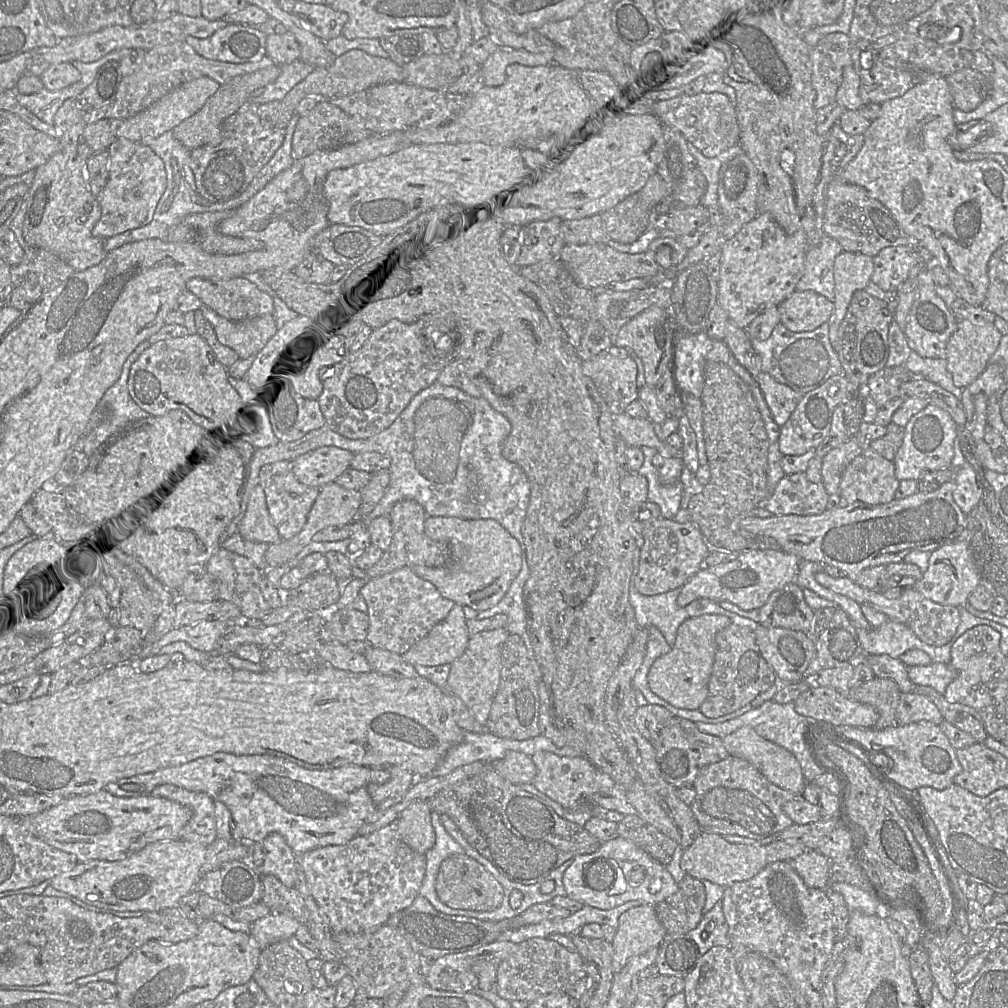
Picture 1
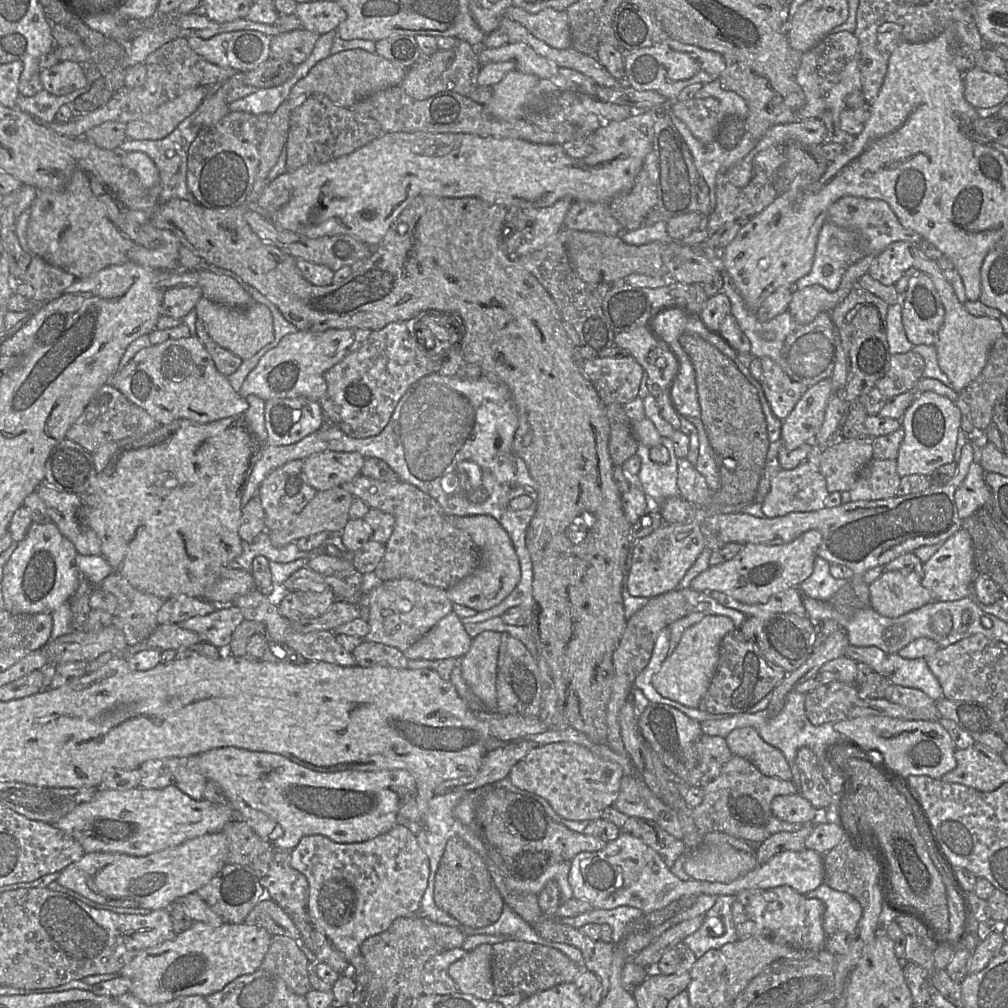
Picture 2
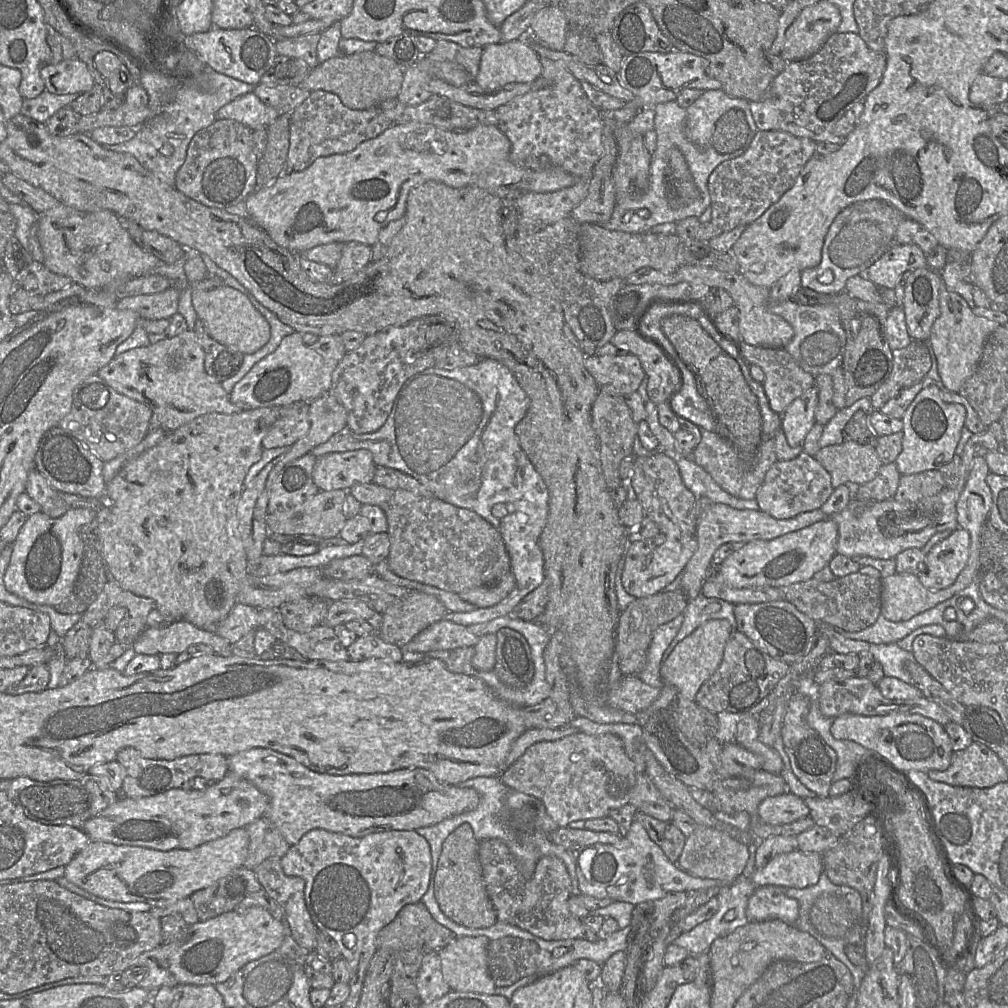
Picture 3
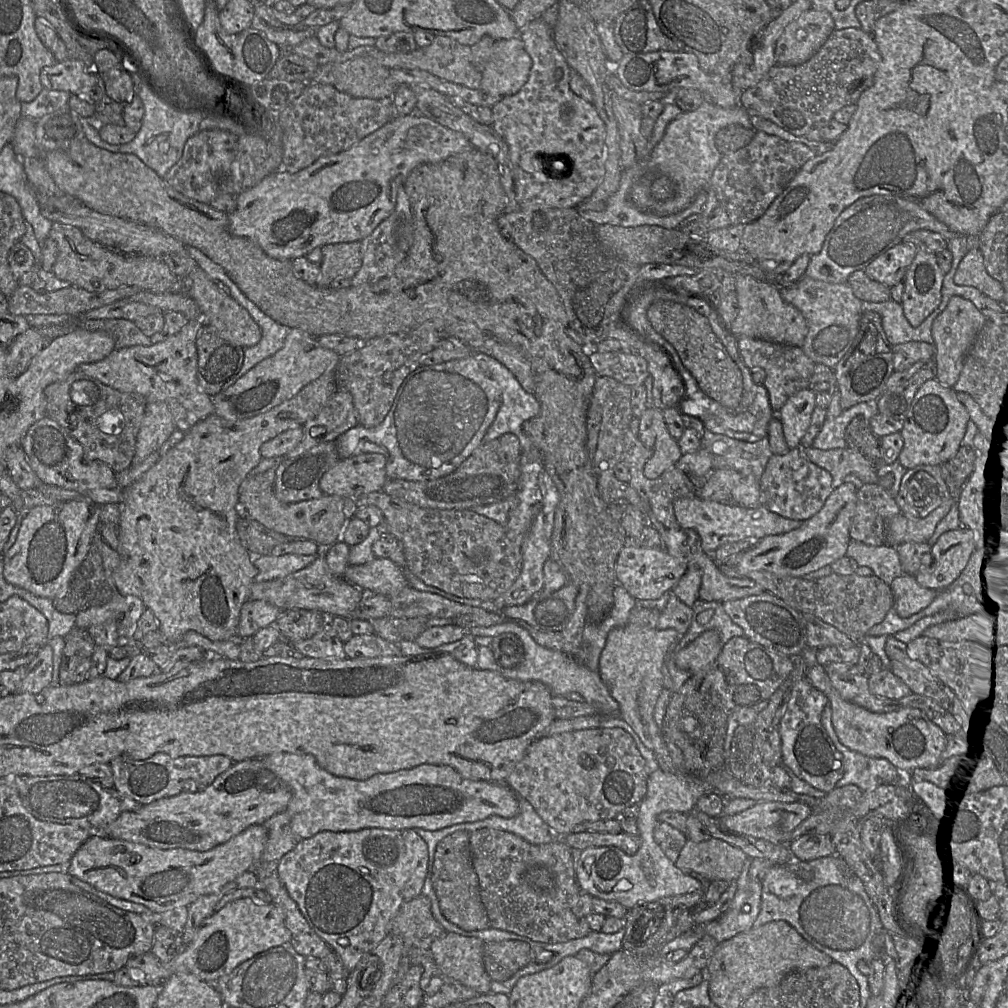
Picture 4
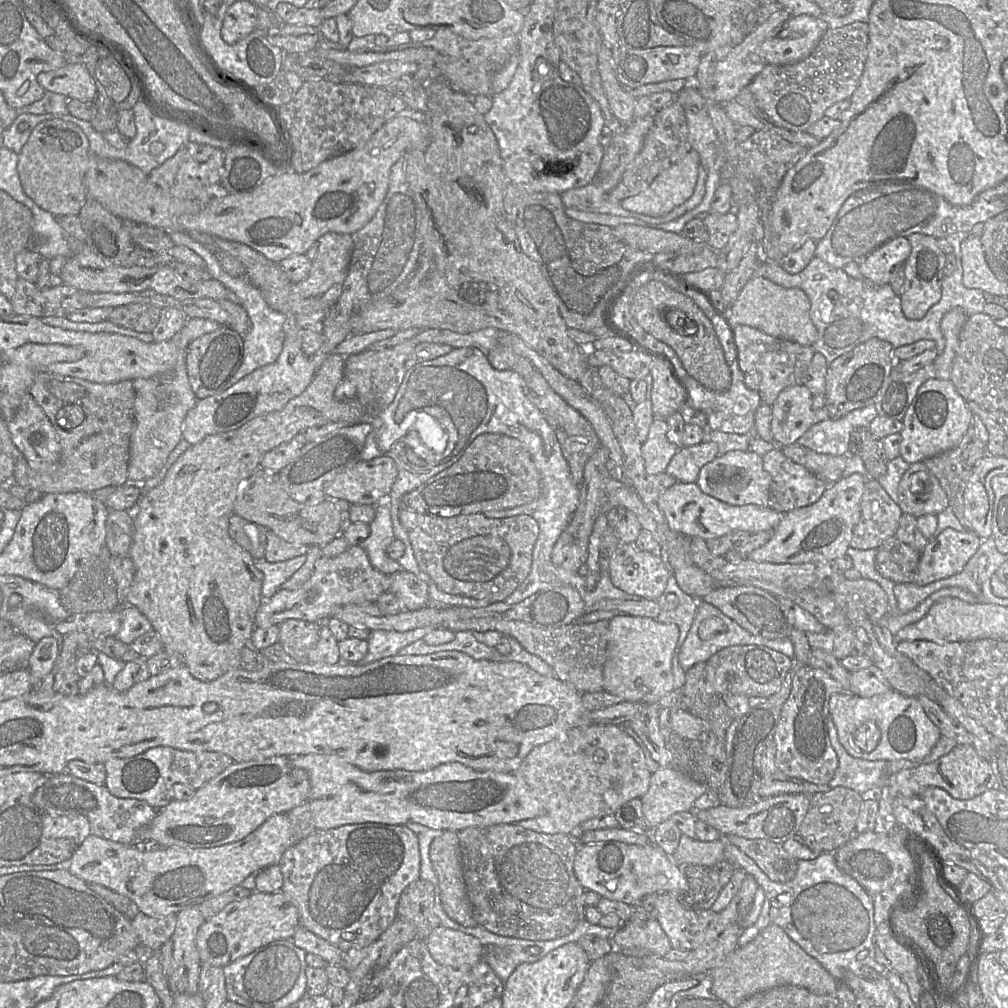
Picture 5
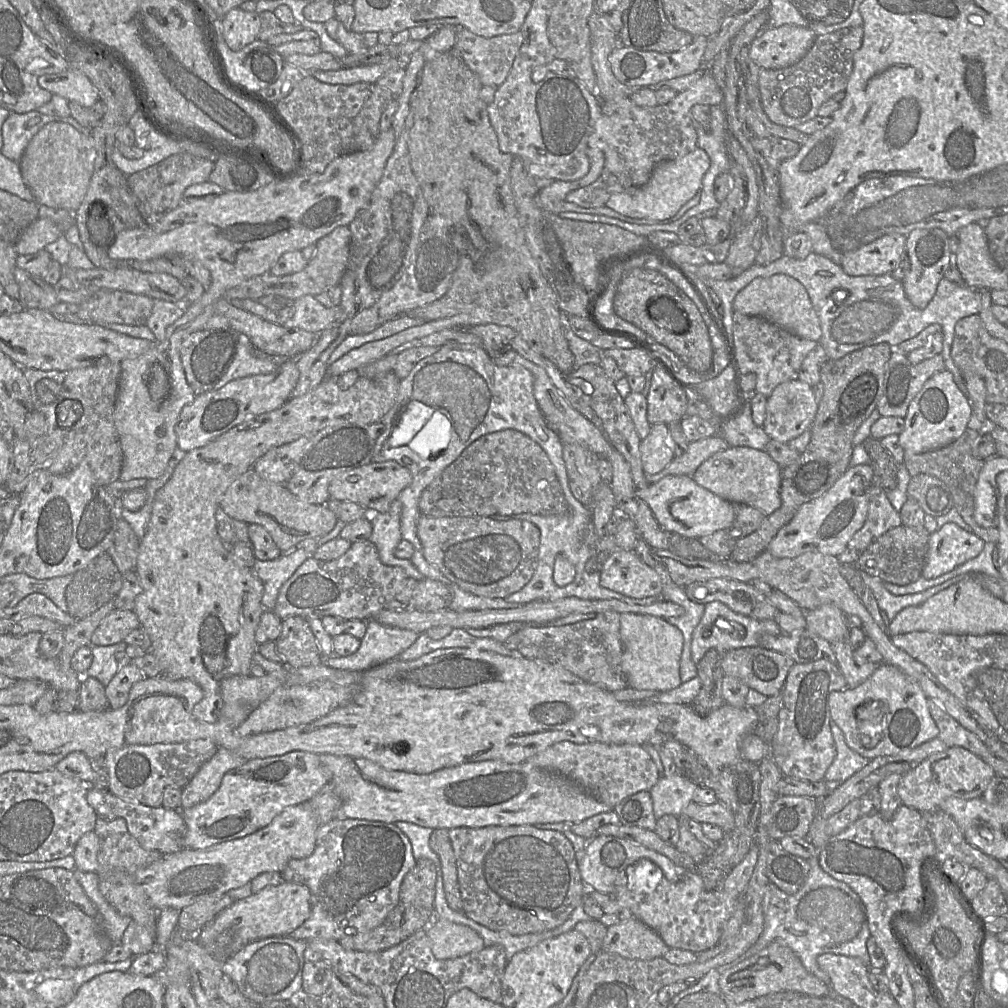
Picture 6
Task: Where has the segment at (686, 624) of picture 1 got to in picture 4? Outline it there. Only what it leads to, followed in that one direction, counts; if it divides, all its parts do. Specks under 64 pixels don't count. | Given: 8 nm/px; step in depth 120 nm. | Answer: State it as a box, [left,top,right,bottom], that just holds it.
[675,630,723,680]

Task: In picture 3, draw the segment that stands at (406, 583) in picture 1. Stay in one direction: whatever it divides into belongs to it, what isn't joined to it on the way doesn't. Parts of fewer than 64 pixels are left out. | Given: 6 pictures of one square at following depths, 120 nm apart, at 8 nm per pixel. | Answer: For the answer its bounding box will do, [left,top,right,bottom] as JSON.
[377,590,447,648]

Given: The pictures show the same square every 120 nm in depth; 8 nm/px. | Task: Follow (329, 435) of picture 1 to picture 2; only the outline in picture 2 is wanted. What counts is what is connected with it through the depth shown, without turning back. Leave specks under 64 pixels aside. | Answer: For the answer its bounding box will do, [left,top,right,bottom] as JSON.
[241,373,537,625]

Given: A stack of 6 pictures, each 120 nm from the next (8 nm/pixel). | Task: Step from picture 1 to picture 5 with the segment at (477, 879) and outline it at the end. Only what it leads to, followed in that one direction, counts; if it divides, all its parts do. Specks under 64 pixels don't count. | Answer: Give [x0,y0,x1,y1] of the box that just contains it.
[429,831,477,926]

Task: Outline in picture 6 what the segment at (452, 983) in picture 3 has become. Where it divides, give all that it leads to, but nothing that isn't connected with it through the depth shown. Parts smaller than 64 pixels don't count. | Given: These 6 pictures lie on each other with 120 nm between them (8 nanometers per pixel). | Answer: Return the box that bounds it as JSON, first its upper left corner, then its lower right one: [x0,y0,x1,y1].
[427,919,485,960]

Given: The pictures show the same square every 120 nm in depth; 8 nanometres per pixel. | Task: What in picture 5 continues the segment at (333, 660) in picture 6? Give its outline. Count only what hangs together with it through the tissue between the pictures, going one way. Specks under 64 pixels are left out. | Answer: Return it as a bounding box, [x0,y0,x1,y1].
[359,626,435,664]

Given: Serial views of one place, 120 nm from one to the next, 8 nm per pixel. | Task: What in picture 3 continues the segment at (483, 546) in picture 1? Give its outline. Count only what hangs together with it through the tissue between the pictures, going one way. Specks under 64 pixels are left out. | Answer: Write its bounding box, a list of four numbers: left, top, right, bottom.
[458,571,515,608]

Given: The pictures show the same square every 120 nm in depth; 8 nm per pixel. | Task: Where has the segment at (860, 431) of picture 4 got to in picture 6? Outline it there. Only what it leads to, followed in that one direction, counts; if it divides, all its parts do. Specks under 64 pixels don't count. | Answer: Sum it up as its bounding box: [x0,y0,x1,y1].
[862,437,898,492]

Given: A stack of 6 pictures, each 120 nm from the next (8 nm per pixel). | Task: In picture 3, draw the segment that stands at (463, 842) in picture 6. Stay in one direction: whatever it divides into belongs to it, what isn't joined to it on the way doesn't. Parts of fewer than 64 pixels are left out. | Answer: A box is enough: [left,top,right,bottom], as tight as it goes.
[478,839,599,942]

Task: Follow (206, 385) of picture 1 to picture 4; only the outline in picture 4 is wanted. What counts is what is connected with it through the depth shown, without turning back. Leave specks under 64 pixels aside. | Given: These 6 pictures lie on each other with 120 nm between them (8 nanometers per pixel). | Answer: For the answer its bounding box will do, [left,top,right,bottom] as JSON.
[76,319,214,433]

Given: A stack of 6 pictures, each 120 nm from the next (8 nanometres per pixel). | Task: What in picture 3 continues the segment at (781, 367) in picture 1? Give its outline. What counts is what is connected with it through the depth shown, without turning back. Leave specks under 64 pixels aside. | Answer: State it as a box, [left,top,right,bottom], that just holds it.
[768,300,846,377]

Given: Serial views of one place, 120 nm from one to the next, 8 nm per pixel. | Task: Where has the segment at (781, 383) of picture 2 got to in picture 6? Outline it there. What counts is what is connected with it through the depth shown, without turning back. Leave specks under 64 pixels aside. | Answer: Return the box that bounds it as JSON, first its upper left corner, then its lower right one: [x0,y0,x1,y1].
[733,311,819,398]

